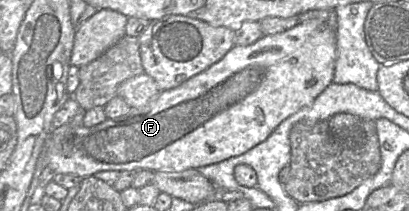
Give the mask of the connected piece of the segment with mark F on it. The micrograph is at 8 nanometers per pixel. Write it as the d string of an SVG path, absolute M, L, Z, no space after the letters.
M310 20L292 27L284 32L274 35L262 36L251 45L234 45L227 54L218 62L211 65L203 72L191 77L176 88L163 90L151 100L147 105L140 108L131 108L130 112L124 116L109 119L106 118L100 124L92 127L78 126L72 127L68 123L54 128L45 140L43 147L44 164L52 168L56 174L72 174L80 178L85 178L99 171L123 171L123 170L151 170L151 171L183 171L186 169L198 169L199 167L219 163L231 157L239 156L259 143L265 141L274 129L286 118L295 114L302 108L310 105L320 95L324 89L332 83L335 62L337 56L336 32L329 25L322 21Z

